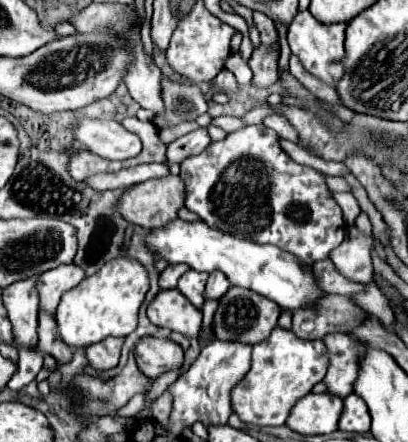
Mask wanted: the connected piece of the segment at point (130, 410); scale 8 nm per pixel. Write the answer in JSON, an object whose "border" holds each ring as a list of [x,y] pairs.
{"border":[[[136,394],[126,406],[120,408],[118,416],[130,416],[130,418],[134,418],[142,408],[144,408],[144,396],[142,394]]]}

